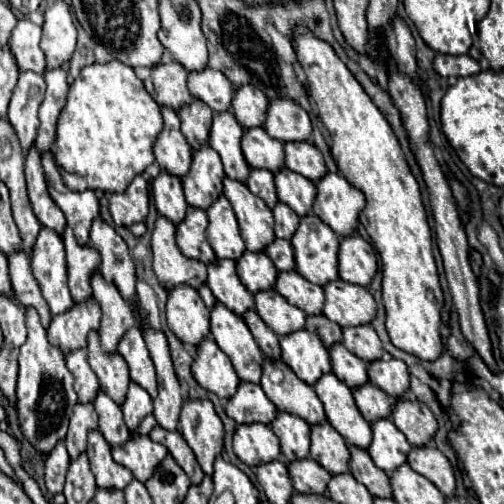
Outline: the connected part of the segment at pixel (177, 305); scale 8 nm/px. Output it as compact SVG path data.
M177 285L169 291L167 323L177 339L193 345L209 335L209 309L205 307L197 289Z

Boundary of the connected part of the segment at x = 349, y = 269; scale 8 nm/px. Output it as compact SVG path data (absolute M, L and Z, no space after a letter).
M347 235L339 245L339 277L367 287L377 273L375 249L361 235Z

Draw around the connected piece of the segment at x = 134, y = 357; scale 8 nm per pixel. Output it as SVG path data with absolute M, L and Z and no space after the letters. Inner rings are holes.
M139 327L129 329L125 337L119 341L119 353L129 365L131 381L141 385L151 399L157 397L157 379L155 379L155 365L147 351L147 345L143 341L143 333Z

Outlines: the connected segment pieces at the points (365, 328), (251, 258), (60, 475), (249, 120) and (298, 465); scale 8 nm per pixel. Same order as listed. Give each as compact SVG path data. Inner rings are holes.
M357 325L343 329L343 345L361 357L363 361L375 361L381 357L383 347L371 325Z
M245 251L237 259L237 275L241 283L253 293L253 289L271 289L273 277L277 277L277 269L265 253Z
M59 441L53 453L45 459L45 485L51 493L63 491L67 469L69 469L69 455L63 441Z
M241 85L231 101L231 111L241 123L241 127L249 129L253 125L261 125L265 121L265 105L269 99L253 85Z
M311 457L295 459L287 463L291 481L295 491L299 493L325 493L325 485L329 483L329 471L325 471L317 461Z

